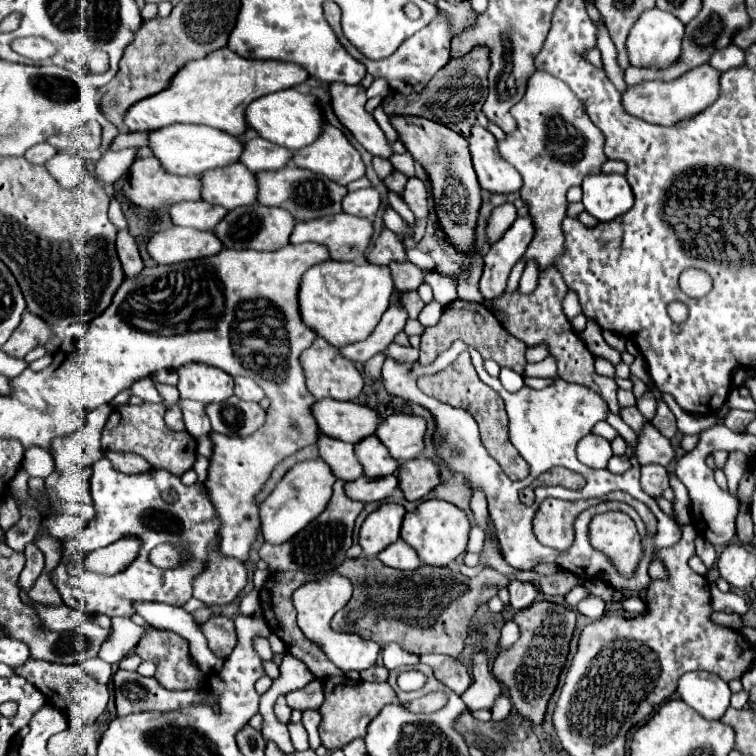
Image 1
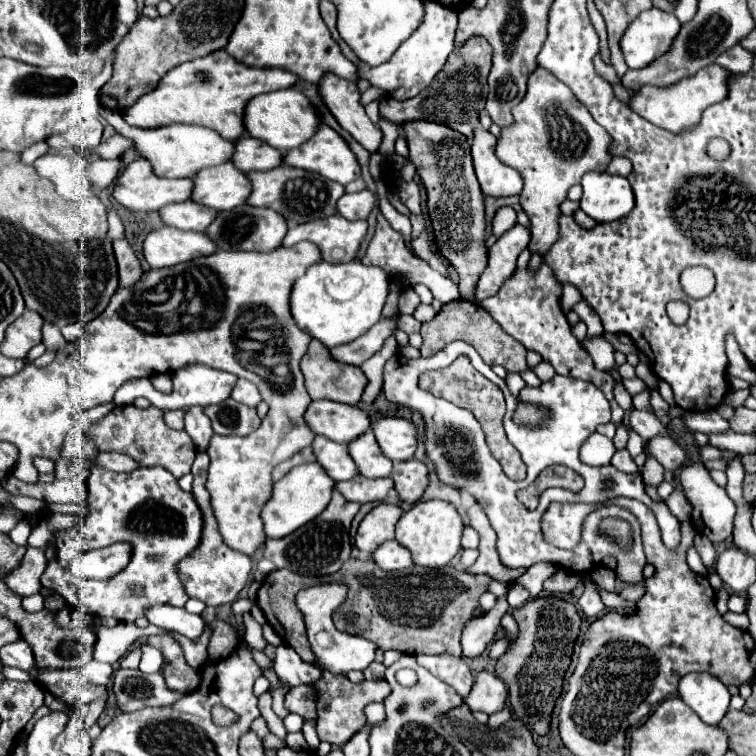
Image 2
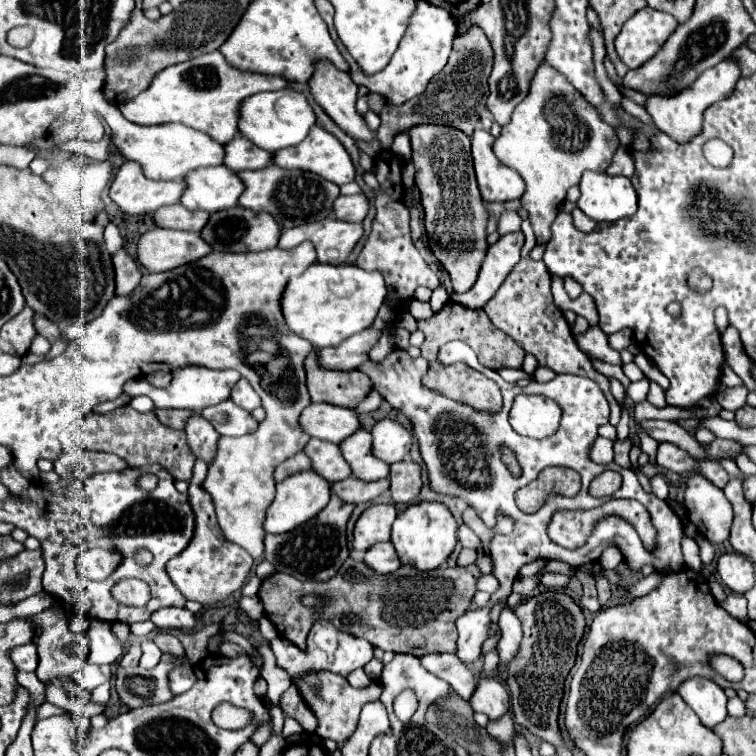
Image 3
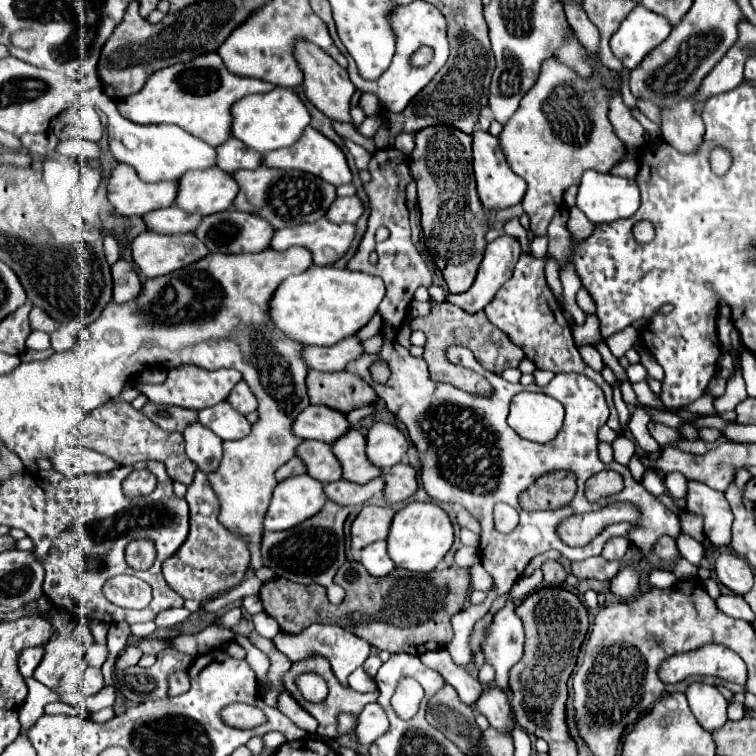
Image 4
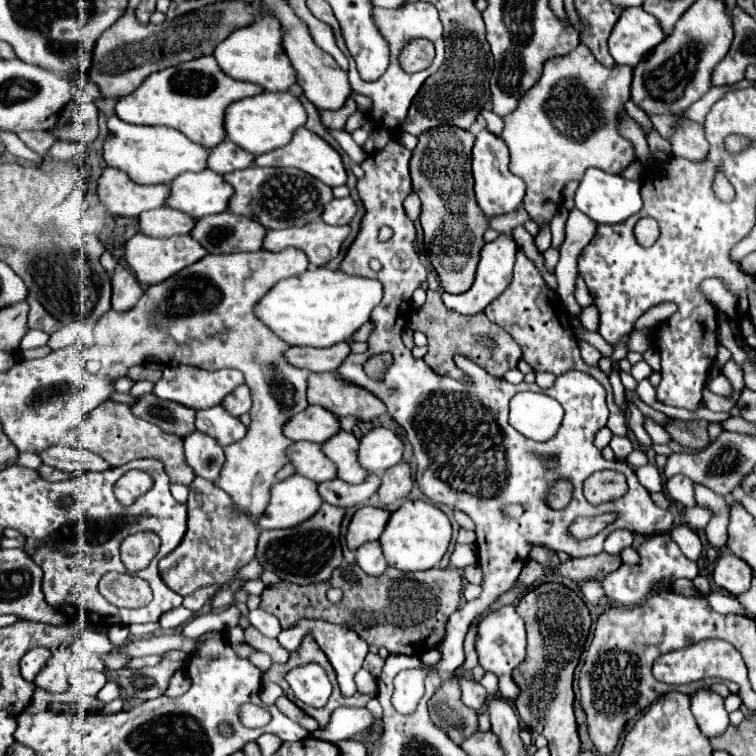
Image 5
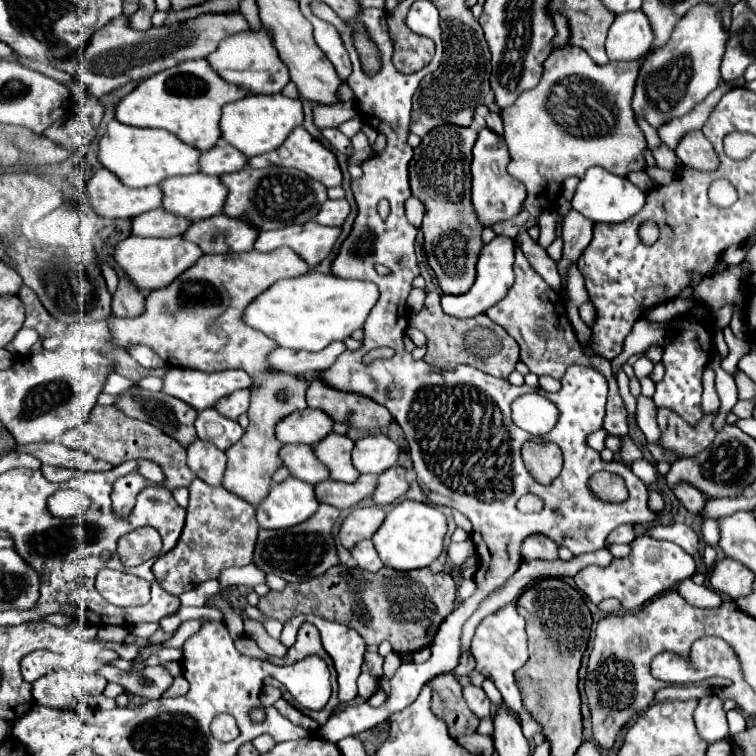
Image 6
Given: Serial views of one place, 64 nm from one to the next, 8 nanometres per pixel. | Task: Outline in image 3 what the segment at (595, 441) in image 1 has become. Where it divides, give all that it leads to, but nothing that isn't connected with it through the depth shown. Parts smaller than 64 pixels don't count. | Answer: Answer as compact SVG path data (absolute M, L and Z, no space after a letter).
M598 436L590 446L590 460L596 464L610 464L614 460L614 442Z

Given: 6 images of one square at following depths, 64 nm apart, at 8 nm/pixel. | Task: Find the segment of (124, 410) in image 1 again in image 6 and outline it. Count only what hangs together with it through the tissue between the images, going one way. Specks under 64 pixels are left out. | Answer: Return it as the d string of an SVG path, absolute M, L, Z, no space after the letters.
M96 406L84 424L66 432L62 442L70 448L78 448L78 450L84 450L84 452L100 458L100 460L106 460L112 466L118 466L126 460L148 458L148 460L162 466L162 470L166 474L166 488L170 488L170 490L180 488L180 486L188 486L196 478L196 474L186 464L186 450L178 440L170 438L160 428L156 428L148 422L134 420L134 418L126 416L118 406Z

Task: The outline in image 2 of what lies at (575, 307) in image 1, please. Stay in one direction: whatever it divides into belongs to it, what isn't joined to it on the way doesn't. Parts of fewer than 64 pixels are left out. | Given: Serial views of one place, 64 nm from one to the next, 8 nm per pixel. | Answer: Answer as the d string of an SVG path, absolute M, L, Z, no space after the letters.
M564 284L564 312L570 312L574 304L580 302L580 292L572 288L572 284Z

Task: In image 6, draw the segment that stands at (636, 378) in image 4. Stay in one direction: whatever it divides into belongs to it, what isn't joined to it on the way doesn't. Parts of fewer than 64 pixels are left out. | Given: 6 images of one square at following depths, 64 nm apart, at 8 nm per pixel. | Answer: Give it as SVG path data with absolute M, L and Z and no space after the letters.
M640 356L640 360L632 366L634 368L634 374L636 374L636 378L644 378L644 376L650 376L652 374L652 368L654 368L654 364L646 358L646 356Z

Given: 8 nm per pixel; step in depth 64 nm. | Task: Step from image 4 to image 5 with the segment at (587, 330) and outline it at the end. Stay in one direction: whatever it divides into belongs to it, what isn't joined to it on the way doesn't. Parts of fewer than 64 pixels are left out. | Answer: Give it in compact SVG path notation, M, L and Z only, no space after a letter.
M594 306L582 308L582 316L580 316L580 324L584 326L584 330L588 332L596 332L598 330L598 312Z

